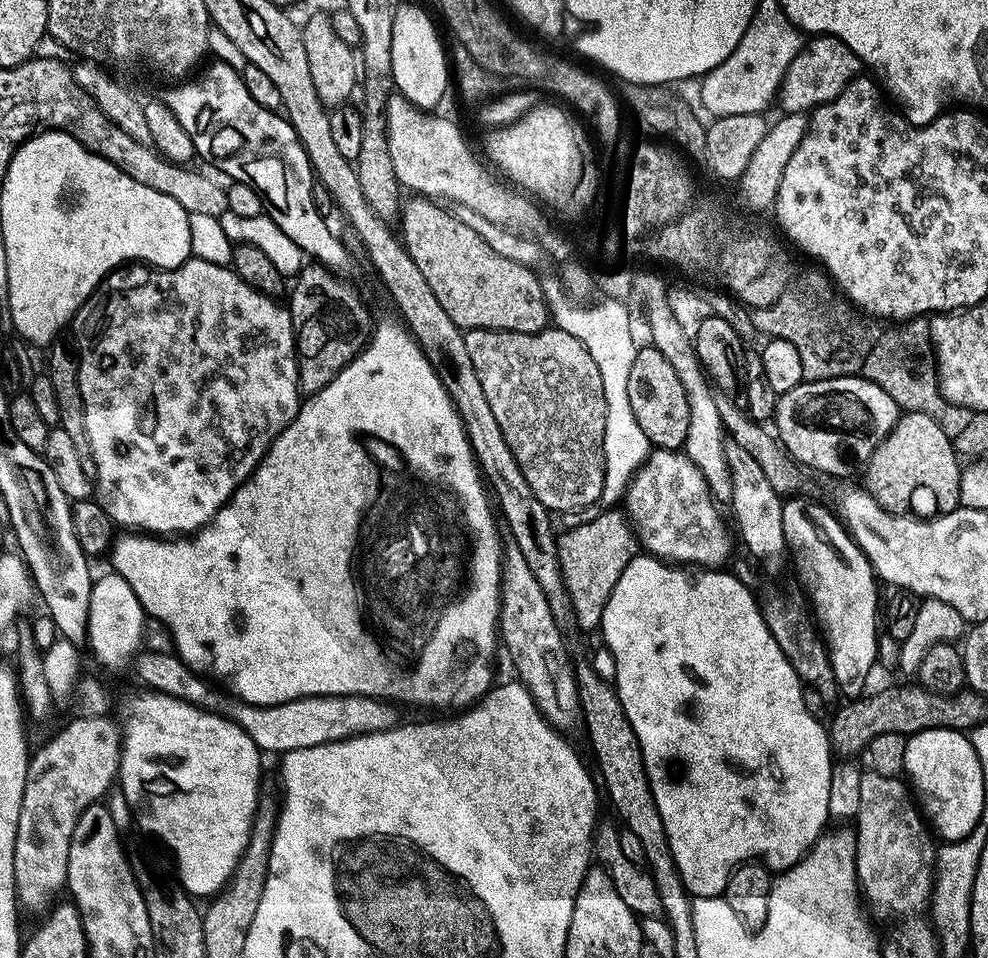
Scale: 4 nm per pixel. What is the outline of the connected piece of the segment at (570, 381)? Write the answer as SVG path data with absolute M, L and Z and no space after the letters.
M549 326L538 334L514 334L513 332L503 332L502 330L474 330L465 335L467 353L474 364L475 373L482 384L483 393L490 402L490 407L494 412L494 417L501 426L502 434L505 435L506 445L510 446L514 458L518 458L518 466L522 466L522 474L526 474L526 482L530 482L530 490L546 506L549 512L559 514L559 512L584 512L587 508L592 508L600 499L605 499L606 493L606 386L604 385L604 370L601 361L590 356L590 351L586 346L574 338L573 334L564 333L558 327Z

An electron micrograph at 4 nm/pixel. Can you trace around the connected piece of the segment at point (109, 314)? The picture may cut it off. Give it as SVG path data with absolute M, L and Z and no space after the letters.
M195 258L171 270L151 266L117 270L104 281L102 296L103 292L104 300L97 299L91 305L92 313L80 328L80 348L78 344L80 389L82 402L86 402L88 448L98 470L94 481L95 499L102 510L110 514L117 529L124 528L120 530L131 530L136 534L157 538L187 538L205 528L232 501L234 493L255 474L256 467L264 461L264 455L300 412L300 366L291 311L285 305L283 308L279 299L264 296L239 280L231 268L214 266Z

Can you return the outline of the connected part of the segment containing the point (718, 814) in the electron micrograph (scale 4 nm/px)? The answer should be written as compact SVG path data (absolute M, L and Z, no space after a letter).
M647 554L637 556L634 562L630 562L630 566L626 566L622 578L618 578L618 586L614 586L614 594L610 594L610 606L606 606L602 633L604 632L605 640L603 643L608 650L613 652L614 659L617 663L617 678L614 681L614 687L620 694L620 701L626 710L626 718L630 718L630 726L634 726L634 734L638 734L638 742L642 746L644 765L648 771L650 786L654 790L654 798L658 802L658 811L662 813L662 822L666 822L666 834L670 838L670 850L674 854L674 862L682 874L684 885L688 887L689 893L691 893L693 897L706 896L709 898L720 898L723 897L726 886L730 882L732 875L736 873L737 868L741 868L742 865L749 862L761 860L773 873L783 874L795 864L799 864L800 861L812 851L817 840L825 835L826 829L829 827L827 824L830 824L830 786L832 785L832 770L834 767L834 761L832 761L834 749L830 739L829 729L825 727L825 725L823 728L823 726L816 721L815 714L808 709L808 700L804 697L804 692L806 693L805 685L800 683L798 674L794 670L794 666L790 666L786 654L782 654L782 650L778 646L774 634L770 634L768 623L764 620L761 601L756 601L755 598L752 597L751 590L748 589L738 577L731 576L728 570L704 570L696 574L696 577L692 577L691 574L693 575L691 571L685 570L683 567L673 566L665 561L656 559L654 556Z

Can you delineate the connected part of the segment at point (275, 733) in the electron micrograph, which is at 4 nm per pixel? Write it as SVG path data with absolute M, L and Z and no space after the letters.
M144 650L132 663L132 670L151 691L186 701L205 712L224 716L246 730L261 753L274 752L285 756L289 752L313 749L314 746L336 744L355 736L388 732L399 725L399 709L387 701L361 696L315 696L284 703L278 707L254 707L235 697L216 691L203 677L192 672L175 653L163 650Z

